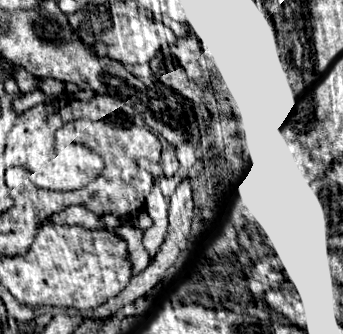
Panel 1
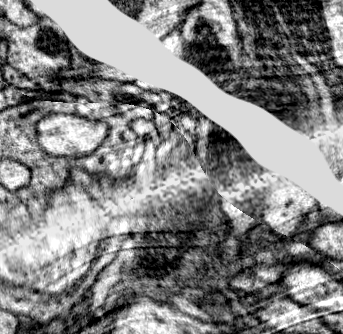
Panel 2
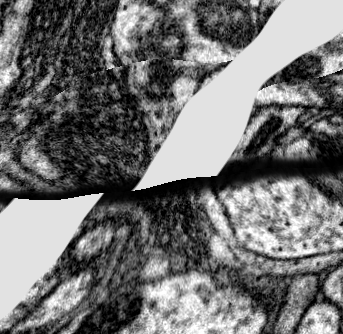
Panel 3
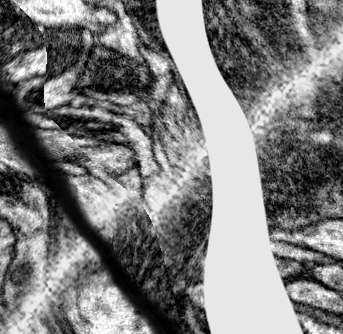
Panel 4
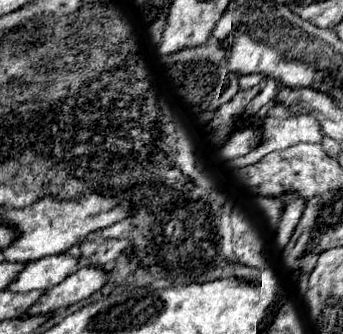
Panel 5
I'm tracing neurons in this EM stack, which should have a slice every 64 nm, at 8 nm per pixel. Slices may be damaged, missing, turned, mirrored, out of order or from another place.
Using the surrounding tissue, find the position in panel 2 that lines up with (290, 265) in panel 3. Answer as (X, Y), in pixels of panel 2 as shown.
(48, 303)

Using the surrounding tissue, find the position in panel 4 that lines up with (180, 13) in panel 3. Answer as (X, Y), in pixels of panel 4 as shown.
(96, 46)

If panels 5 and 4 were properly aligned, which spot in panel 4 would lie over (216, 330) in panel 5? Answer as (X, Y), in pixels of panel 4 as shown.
(117, 315)

